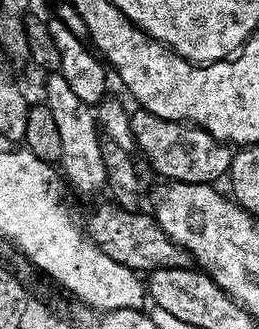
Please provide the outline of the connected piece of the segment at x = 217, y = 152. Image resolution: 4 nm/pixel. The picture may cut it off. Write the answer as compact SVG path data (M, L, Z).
M139 108L131 111L130 128L134 132L135 149L144 153L144 158L161 174L161 179L186 184L219 183L219 178L232 169L233 147L220 142L210 132L186 122L166 120Z

